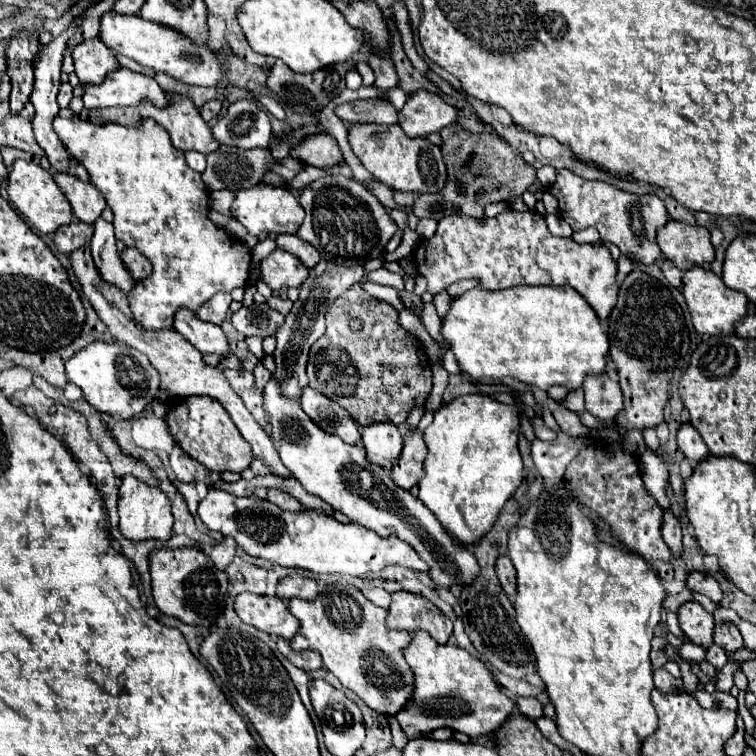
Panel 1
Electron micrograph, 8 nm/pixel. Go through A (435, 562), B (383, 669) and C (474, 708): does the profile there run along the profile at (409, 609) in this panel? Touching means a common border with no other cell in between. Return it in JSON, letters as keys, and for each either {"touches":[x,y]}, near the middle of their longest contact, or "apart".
{"A":"apart","B":{"touches":[394,628]},"C":{"touches":[429,634]}}

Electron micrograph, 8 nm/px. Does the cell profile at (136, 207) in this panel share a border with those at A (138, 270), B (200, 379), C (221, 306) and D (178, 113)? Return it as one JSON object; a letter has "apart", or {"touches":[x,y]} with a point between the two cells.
{"A":{"touches":[145,258]},"B":{"touches":[138,322]},"C":{"touches":[211,297]},"D":{"touches":[161,126]}}

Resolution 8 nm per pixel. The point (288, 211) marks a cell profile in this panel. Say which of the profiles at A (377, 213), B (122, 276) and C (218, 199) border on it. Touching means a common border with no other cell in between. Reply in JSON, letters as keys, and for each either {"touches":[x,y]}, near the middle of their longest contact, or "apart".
{"A":{"touches":[304,213]},"B":"apart","C":{"touches":[232,202]}}

